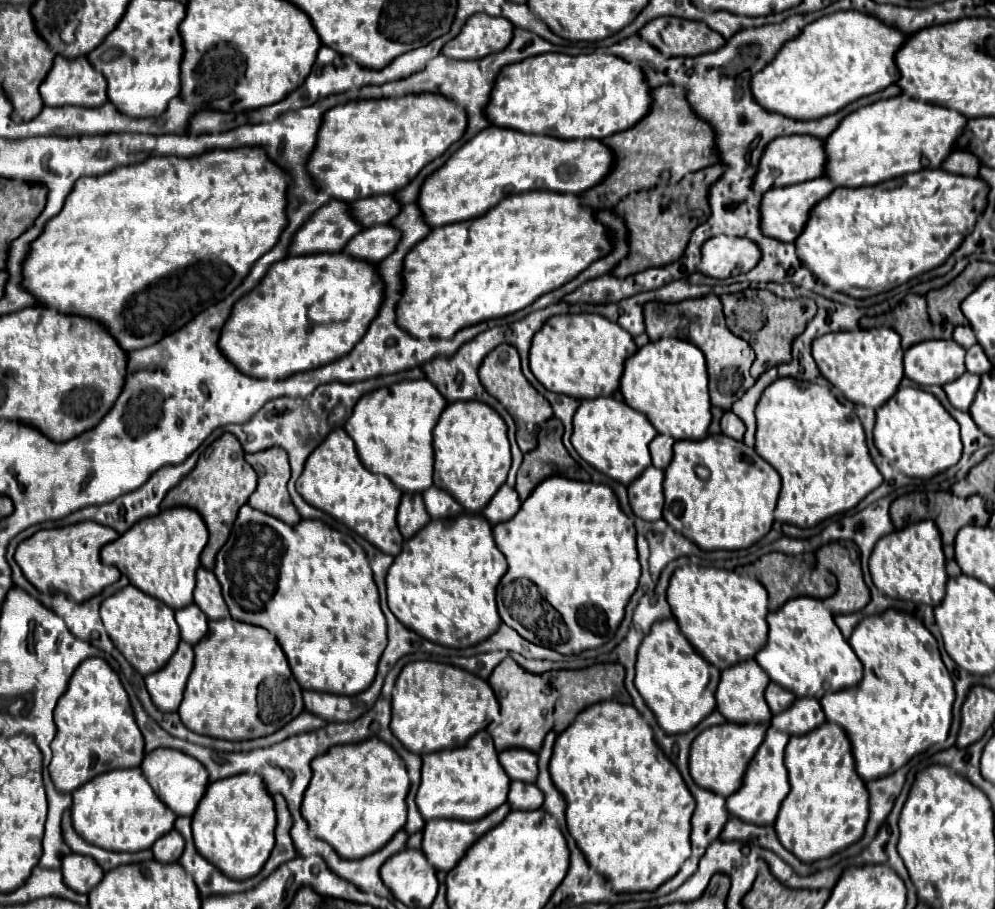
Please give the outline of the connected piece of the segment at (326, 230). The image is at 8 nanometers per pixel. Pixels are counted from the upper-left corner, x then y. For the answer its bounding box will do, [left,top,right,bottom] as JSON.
[287,201,361,257]

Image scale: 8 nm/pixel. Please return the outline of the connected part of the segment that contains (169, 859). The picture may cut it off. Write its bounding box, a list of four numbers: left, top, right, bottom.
[151,829,183,863]

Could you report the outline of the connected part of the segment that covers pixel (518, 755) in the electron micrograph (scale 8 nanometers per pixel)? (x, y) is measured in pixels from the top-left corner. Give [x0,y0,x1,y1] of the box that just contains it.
[499,749,537,783]

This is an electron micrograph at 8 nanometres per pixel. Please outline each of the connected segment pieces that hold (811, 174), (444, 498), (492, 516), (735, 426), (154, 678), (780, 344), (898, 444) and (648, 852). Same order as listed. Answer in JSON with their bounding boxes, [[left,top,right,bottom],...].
[[753,135,825,193],[423,487,463,519],[483,485,521,525],[721,411,745,439],[145,643,193,713],[749,293,815,379],[873,387,963,479],[549,701,695,893]]

